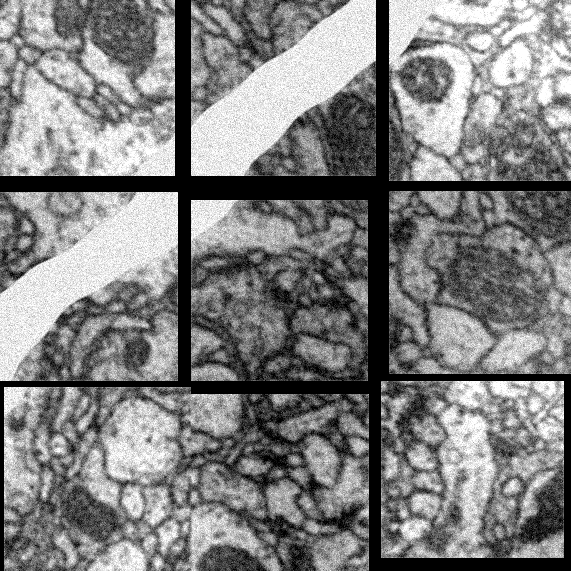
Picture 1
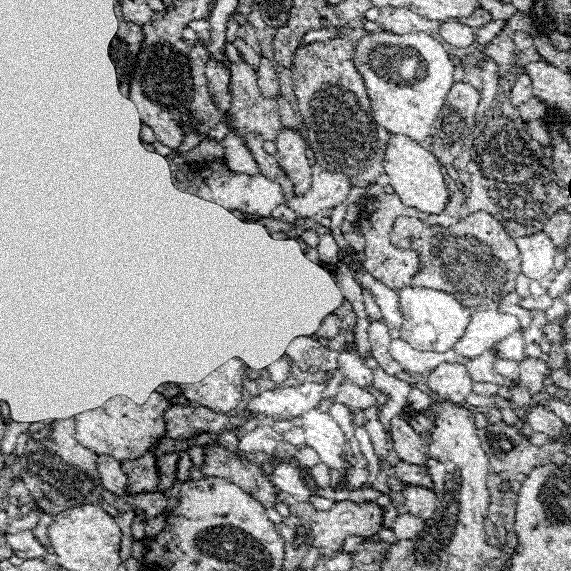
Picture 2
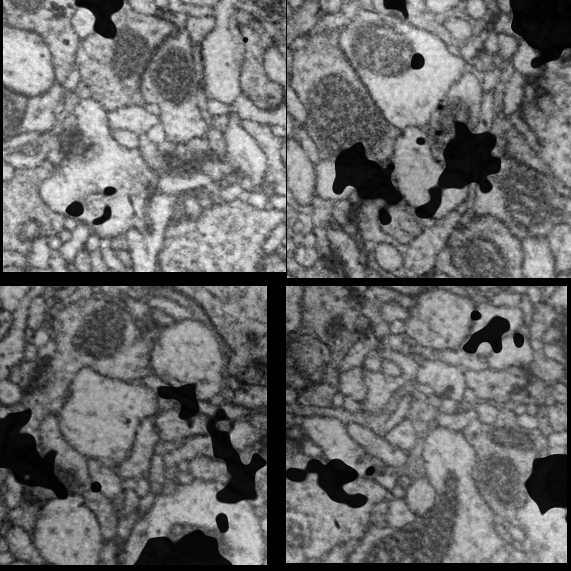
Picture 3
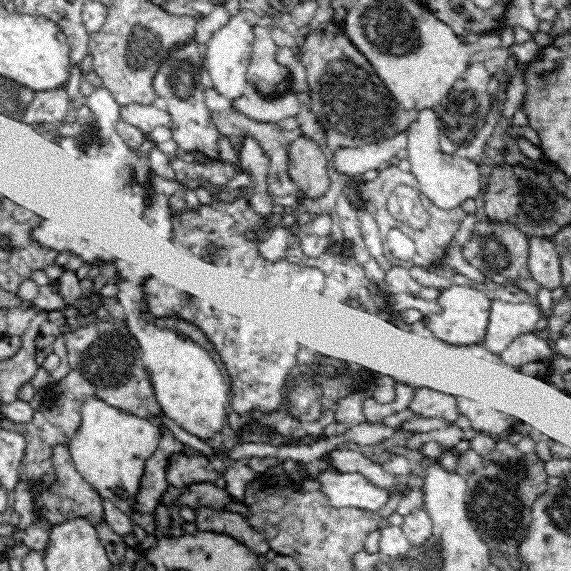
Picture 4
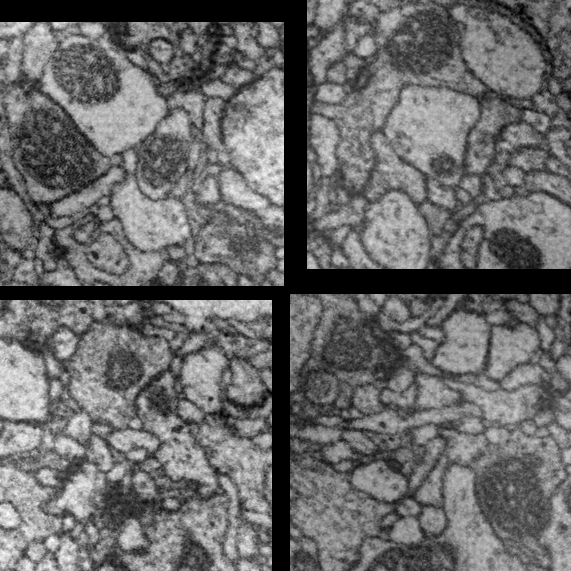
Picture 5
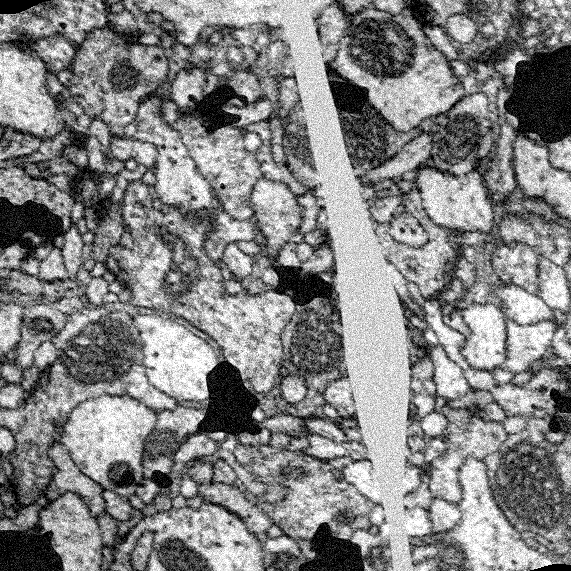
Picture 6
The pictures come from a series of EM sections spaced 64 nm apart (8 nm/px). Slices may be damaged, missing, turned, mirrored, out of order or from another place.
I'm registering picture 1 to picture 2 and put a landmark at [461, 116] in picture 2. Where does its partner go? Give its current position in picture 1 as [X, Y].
[485, 125]

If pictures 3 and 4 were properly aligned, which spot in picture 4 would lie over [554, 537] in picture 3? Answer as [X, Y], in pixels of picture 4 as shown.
[548, 567]

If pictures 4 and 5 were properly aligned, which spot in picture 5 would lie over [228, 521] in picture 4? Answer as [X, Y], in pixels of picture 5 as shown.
[553, 178]

